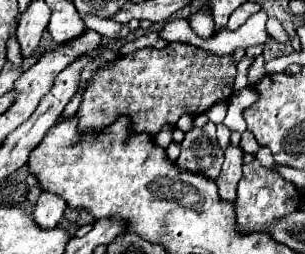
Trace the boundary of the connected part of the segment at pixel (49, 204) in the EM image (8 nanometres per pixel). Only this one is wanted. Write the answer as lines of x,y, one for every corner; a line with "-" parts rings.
41,194
37,198
37,206
33,212
33,220
43,230
53,230
59,226
59,220
63,218
67,204
63,198
57,198
55,194

